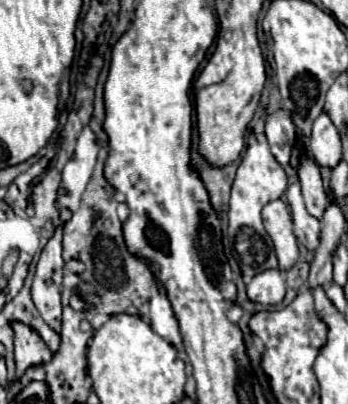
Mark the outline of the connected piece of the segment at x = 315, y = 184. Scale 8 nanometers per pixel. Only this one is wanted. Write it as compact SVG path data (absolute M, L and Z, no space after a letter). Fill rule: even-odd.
M307 156L301 158L299 182L301 182L307 212L311 216L315 216L315 218L323 218L323 212L325 212L325 188L323 188L321 172L319 172L319 166L315 166L315 162L309 160Z

